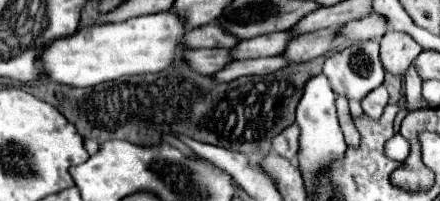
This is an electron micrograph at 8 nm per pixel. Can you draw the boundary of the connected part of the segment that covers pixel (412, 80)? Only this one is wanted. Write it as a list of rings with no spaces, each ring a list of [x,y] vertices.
[[[415,71],[405,73],[405,99],[409,103],[409,109],[419,107],[419,97],[421,97],[421,77]]]

